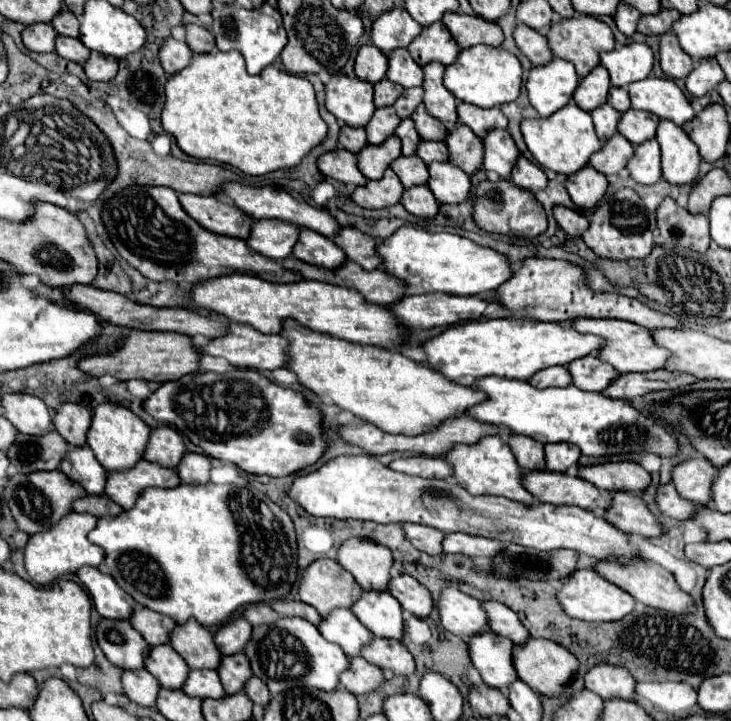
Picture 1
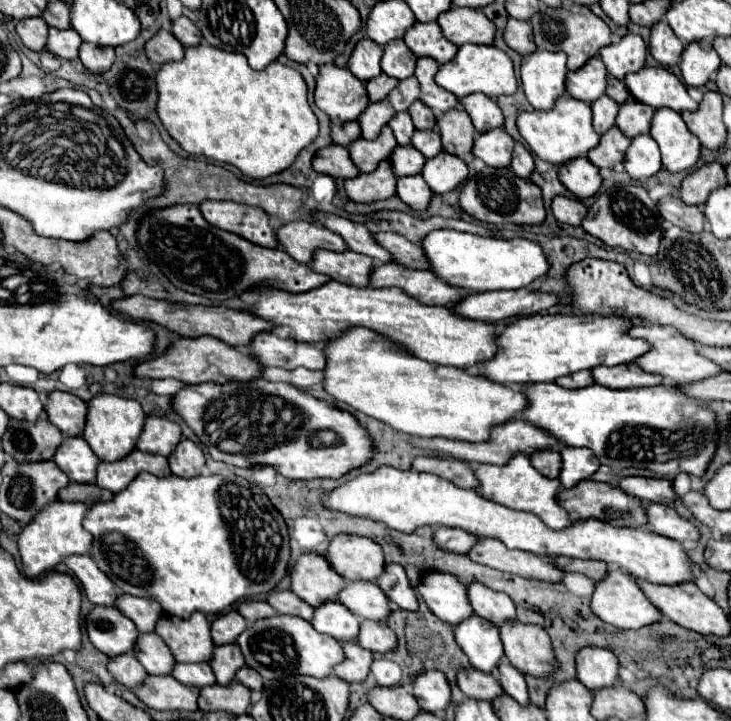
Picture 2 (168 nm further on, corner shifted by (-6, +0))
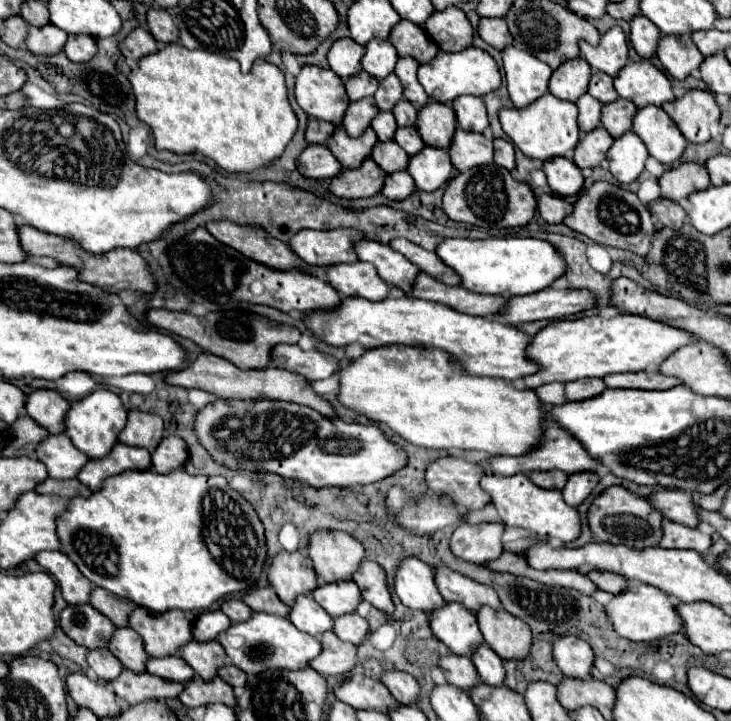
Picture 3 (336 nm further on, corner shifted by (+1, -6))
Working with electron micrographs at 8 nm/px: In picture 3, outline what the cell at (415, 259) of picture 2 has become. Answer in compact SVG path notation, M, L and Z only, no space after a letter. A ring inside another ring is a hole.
M404 238L392 240L390 246L394 250L398 250L400 254L404 254L410 262L414 262L422 272L434 276L436 280L440 280L448 286L460 284L460 276L456 276L456 272L452 272L452 268L448 268L434 252L428 252L428 250L420 248L418 244L412 244L410 240L404 240Z

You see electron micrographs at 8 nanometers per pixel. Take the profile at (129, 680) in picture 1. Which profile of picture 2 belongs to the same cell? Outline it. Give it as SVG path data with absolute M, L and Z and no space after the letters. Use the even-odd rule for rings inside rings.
M121 654L111 658L107 668L115 676L115 680L129 690L139 688L143 684L143 678L147 678L147 670L143 670L141 662L133 654Z

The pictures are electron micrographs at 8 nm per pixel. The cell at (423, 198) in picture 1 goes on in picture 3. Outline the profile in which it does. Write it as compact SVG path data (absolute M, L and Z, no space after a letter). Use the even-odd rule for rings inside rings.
M404 170L404 172L396 172L392 176L386 174L382 194L390 200L404 200L414 192L414 188L416 188L416 184L414 184L412 176Z

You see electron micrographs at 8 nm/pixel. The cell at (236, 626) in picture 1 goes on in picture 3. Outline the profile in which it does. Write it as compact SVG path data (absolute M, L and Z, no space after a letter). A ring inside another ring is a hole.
M208 610L208 612L200 614L198 620L194 622L192 636L198 642L210 642L210 640L216 640L220 632L228 630L230 624L232 622L230 622L230 618L224 612L220 612L220 610Z

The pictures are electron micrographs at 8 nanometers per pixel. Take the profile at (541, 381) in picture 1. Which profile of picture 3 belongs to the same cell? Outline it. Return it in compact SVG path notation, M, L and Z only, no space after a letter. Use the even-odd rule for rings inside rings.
M574 380L566 384L566 400L588 400L588 396L600 396L604 388L604 380Z

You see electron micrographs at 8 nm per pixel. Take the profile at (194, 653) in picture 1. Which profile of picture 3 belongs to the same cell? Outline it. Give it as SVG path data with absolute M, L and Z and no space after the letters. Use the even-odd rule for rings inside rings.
M136 606L128 616L128 626L142 636L144 650L150 656L178 656L178 648L192 640L192 624L184 612L164 612L164 616L160 616L158 612L148 612L148 608Z

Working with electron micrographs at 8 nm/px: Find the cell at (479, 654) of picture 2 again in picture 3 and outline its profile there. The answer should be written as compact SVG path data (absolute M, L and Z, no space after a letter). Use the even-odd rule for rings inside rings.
M444 604L444 608L436 608L436 612L430 614L430 628L434 636L448 646L450 652L458 656L472 656L474 648L484 642L482 632L478 628L478 620L468 608L460 608L460 604Z

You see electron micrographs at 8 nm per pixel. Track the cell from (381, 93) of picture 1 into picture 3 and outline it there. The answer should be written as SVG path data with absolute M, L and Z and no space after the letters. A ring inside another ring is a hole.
M358 72L356 76L350 76L348 80L344 80L344 88L346 88L350 100L360 100L360 98L372 96L376 92L378 80L374 76L370 76L368 72Z

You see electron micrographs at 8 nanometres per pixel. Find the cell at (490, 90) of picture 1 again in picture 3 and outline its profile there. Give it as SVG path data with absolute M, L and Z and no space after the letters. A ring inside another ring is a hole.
M474 46L460 50L460 52L442 52L440 50L434 56L434 60L430 60L428 64L420 64L418 80L420 80L422 88L426 90L426 94L436 102L452 102L454 98L458 98L462 94L484 96L502 84L502 76L500 76L500 70L498 70L498 64L494 62L494 58L488 52L474 48Z

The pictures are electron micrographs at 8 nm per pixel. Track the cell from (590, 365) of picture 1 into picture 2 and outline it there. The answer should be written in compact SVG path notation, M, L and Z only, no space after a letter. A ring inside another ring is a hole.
M627 362L627 366L597 366L595 370L591 370L591 376L593 376L595 384L615 388L615 390L645 388L645 386L663 384L661 376L643 372L633 362Z

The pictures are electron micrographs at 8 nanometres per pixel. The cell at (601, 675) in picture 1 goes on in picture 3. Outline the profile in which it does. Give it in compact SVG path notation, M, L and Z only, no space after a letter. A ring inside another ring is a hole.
M564 634L552 642L552 656L562 670L564 676L570 678L590 678L590 668L594 660L594 652L588 642L578 636Z

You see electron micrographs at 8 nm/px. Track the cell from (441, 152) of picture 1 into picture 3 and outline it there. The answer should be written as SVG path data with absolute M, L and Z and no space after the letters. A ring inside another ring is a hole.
M398 128L396 136L394 136L394 142L400 144L410 156L424 148L424 142L420 140L420 134L416 132L416 128Z

